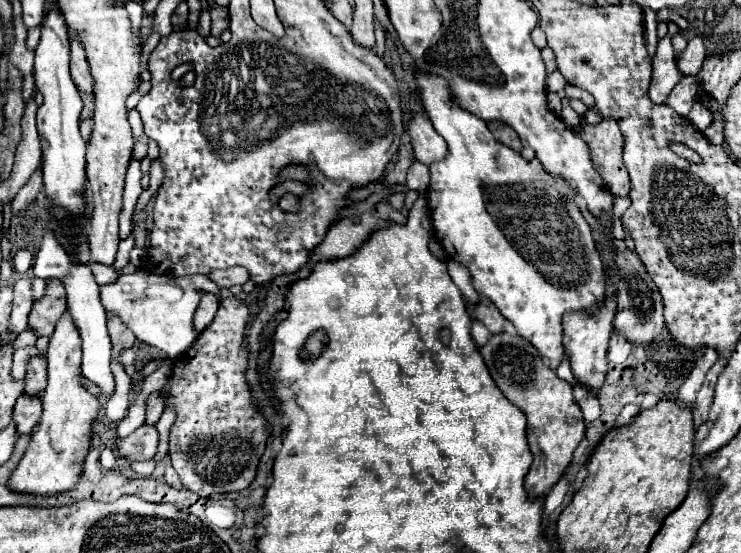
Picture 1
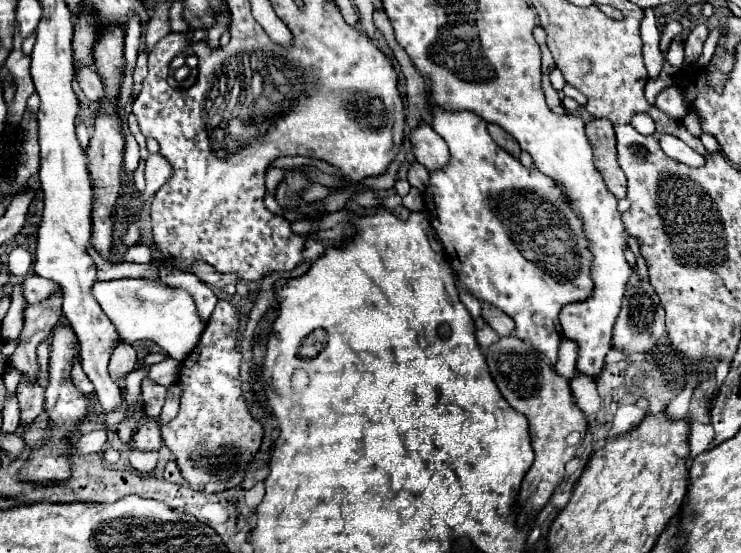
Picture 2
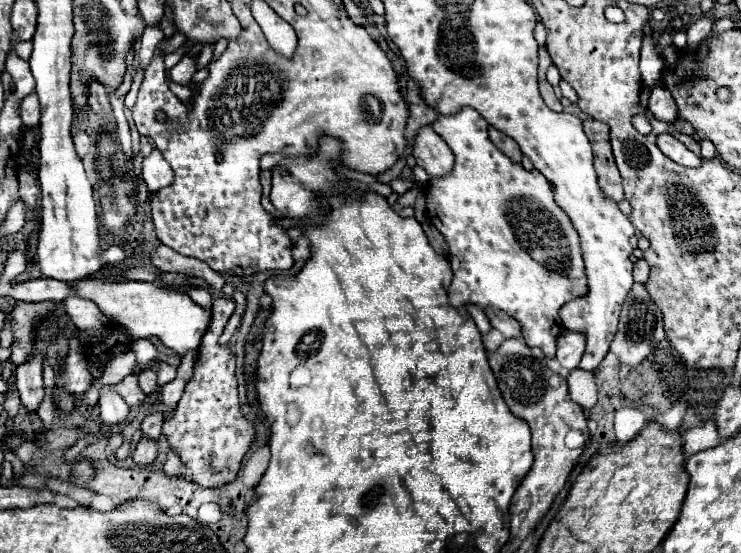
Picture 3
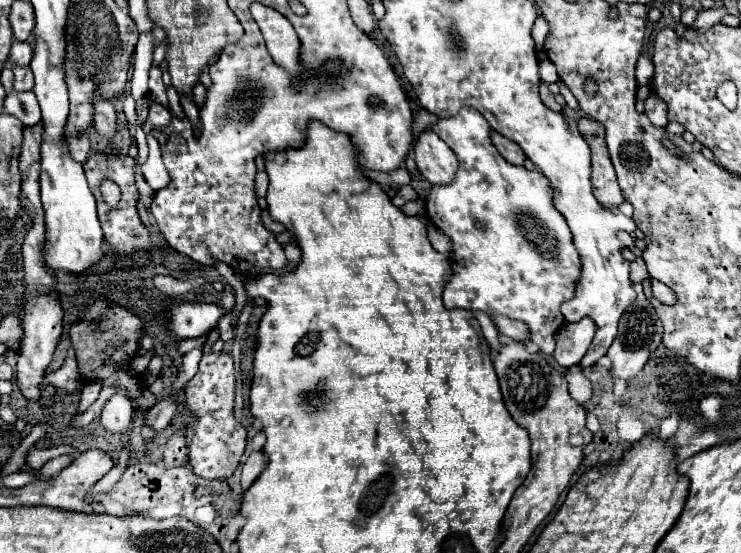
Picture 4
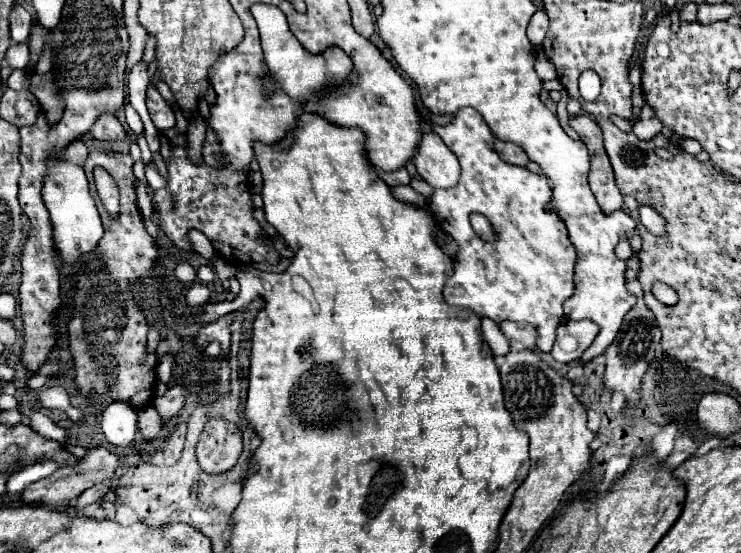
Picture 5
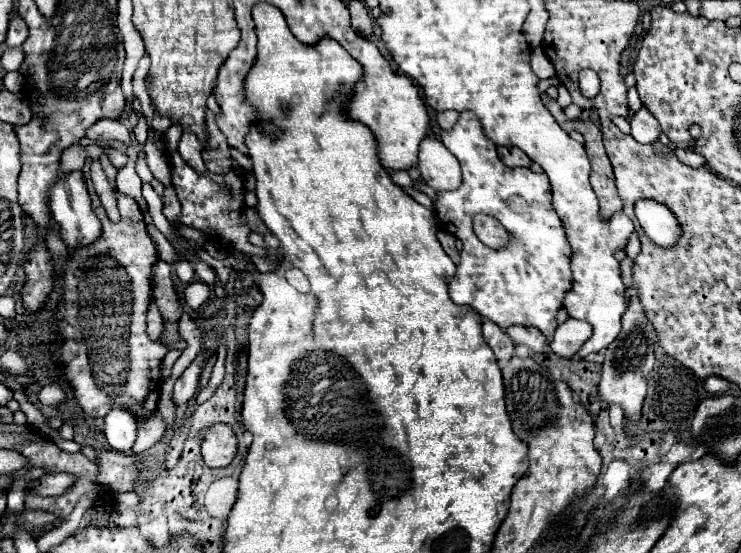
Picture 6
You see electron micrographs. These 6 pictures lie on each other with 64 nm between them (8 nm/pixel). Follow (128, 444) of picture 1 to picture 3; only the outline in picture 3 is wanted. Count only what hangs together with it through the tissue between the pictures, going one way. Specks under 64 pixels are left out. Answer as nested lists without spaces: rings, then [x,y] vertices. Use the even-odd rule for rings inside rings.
[[[152,412],[142,420],[142,432],[144,436],[150,436],[152,440],[158,440],[158,436],[162,434],[162,424],[166,422],[166,414],[164,412]]]

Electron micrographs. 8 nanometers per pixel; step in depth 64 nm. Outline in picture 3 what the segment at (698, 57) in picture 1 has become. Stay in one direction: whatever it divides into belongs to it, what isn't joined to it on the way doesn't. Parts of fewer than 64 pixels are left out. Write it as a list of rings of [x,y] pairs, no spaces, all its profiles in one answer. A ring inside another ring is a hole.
[[[702,16],[702,18],[698,18],[694,24],[690,24],[688,30],[686,30],[686,34],[688,34],[688,44],[698,44],[704,36],[710,34],[712,26],[714,26],[714,18],[710,18],[710,16]]]

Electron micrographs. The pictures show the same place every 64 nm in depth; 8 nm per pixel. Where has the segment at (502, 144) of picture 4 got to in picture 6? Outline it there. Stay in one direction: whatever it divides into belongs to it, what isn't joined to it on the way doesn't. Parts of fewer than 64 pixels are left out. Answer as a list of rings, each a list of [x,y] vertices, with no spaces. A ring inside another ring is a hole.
[[[500,146],[498,148],[498,156],[500,156],[500,160],[506,166],[524,166],[524,168],[530,168],[530,164],[532,164],[532,160],[520,148],[504,148],[504,146]]]

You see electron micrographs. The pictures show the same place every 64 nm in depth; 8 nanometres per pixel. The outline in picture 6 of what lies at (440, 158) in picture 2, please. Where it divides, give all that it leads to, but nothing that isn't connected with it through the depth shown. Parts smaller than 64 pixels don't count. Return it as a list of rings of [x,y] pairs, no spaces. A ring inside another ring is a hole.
[[[426,136],[426,140],[420,144],[418,170],[422,180],[436,192],[456,190],[462,184],[456,156],[436,136]]]

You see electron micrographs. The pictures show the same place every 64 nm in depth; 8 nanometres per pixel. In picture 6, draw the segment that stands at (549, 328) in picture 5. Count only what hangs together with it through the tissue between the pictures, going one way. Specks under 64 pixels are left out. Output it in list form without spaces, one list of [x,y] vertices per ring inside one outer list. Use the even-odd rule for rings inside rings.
[[[462,112],[456,126],[448,132],[440,132],[440,140],[444,146],[458,158],[462,166],[462,186],[452,192],[438,192],[438,200],[434,202],[436,216],[446,232],[462,240],[462,260],[456,266],[456,274],[450,280],[450,298],[456,304],[472,306],[482,318],[492,320],[502,330],[510,326],[534,326],[542,334],[546,334],[548,340],[552,340],[552,334],[556,330],[556,312],[562,306],[564,292],[570,288],[572,272],[570,272],[570,256],[572,248],[568,248],[564,228],[560,224],[560,218],[556,216],[552,208],[552,192],[550,182],[546,174],[536,174],[530,168],[510,168],[504,162],[498,160],[496,146],[488,142],[488,138],[482,134],[480,122],[470,112]],[[476,214],[488,214],[498,218],[504,228],[512,234],[512,242],[508,250],[492,250],[484,246],[478,236],[472,230],[472,216]]]

